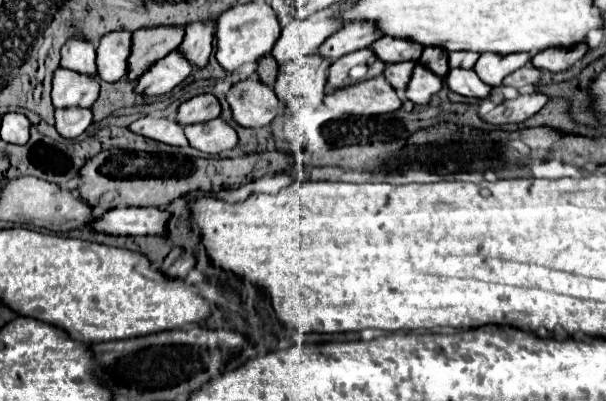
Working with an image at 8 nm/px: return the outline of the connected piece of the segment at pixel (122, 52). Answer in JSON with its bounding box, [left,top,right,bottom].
[96,31,130,81]

